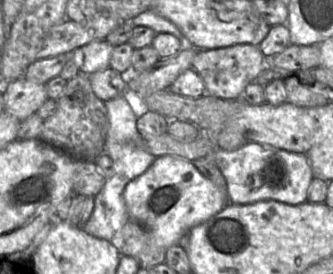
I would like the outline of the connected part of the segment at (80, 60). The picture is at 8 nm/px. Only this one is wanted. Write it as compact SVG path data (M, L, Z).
M95 40L75 49L70 58L80 72L92 74L110 67L113 46L106 40Z

